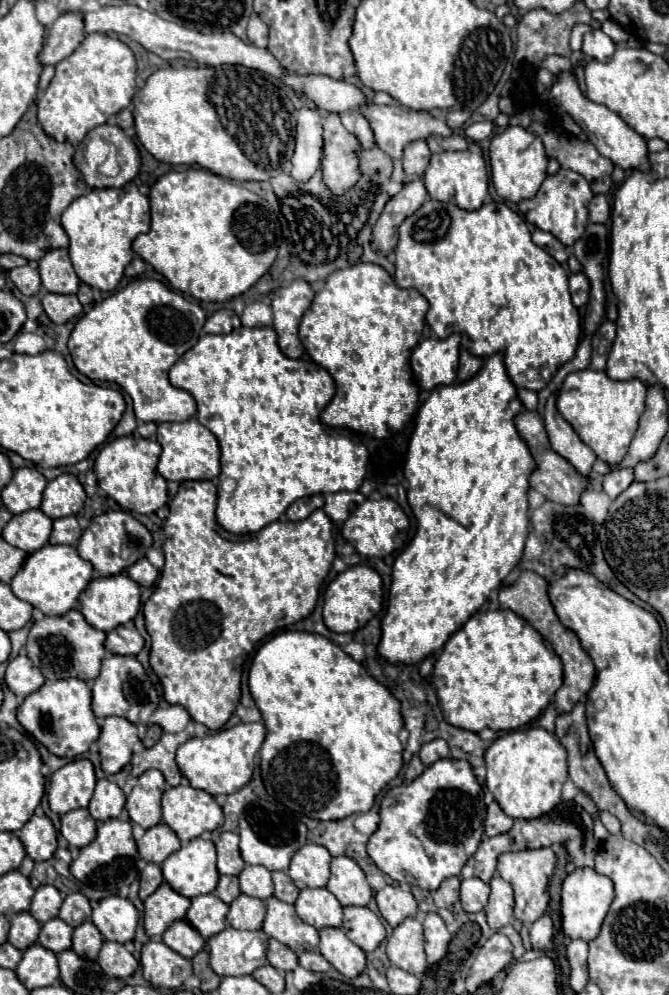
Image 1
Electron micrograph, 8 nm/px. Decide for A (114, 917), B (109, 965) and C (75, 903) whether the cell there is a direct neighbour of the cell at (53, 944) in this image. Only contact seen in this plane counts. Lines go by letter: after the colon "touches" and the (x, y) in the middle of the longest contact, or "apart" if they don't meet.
A: apart
B: apart
C: touches (66, 922)

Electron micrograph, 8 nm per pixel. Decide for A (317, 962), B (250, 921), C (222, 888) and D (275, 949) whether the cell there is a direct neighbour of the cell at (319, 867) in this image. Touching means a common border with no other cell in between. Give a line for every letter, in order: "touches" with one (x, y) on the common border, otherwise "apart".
A: apart
B: apart
C: apart
D: apart

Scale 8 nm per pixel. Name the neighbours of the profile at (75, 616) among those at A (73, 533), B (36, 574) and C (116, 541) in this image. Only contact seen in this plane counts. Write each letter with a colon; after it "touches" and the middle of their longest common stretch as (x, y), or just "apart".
A: apart
B: touches (63, 613)
C: apart

